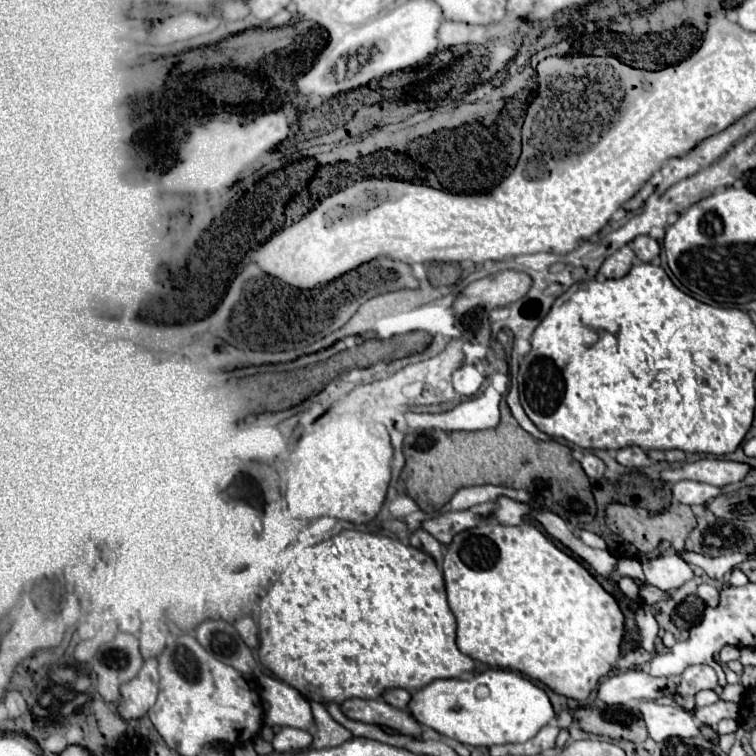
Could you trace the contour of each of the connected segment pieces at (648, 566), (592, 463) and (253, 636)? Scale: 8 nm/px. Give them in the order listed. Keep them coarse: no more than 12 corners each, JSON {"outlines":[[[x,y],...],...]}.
{"outlines":[[[678,555],[650,559],[642,567],[646,581],[664,591],[694,577]],[[586,453],[582,457],[584,473],[592,481],[604,475],[606,465],[602,459]],[[250,617],[234,623],[250,649],[258,645],[258,627]]]}

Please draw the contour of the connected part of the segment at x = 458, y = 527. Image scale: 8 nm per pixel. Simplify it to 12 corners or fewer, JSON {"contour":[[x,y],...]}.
{"contour":[[474,511],[442,513],[422,527],[448,545],[456,533],[486,521]]}

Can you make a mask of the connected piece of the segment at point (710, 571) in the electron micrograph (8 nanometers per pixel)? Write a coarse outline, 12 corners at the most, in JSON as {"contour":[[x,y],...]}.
{"contour":[[680,553],[692,567],[700,567],[710,579],[724,579],[746,555],[704,557]]}

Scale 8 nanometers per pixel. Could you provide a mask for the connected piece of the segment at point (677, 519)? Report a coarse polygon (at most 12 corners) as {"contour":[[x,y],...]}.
{"contour":[[610,503],[606,525],[642,553],[682,551],[696,527],[688,505],[660,513]]}

